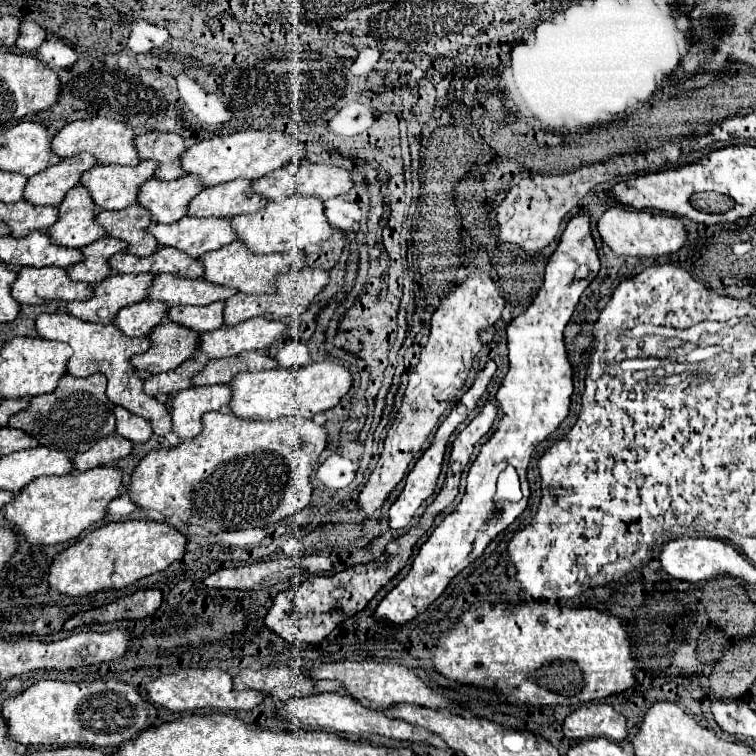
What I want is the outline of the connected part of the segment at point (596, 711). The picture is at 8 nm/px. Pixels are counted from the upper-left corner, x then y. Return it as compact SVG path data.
M587 703L567 715L563 723L567 739L607 737L611 741L623 741L627 737L627 719L607 703Z

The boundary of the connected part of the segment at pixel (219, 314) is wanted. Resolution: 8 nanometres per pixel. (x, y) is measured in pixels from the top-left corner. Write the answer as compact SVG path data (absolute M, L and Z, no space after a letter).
M215 301L205 307L169 307L167 319L199 333L213 331L223 325L223 305L223 301Z

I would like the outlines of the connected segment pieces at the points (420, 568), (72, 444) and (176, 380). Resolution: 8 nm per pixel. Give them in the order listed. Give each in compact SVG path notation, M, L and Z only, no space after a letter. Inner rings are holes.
M577 215L573 217L551 255L551 261L545 267L545 283L539 289L531 307L527 307L517 319L511 321L507 327L507 345L509 345L509 371L497 391L497 403L501 409L501 421L493 437L483 443L477 459L473 461L467 487L461 503L449 513L429 535L429 539L421 545L419 553L415 555L409 573L385 595L379 603L375 617L379 621L389 623L407 623L417 617L427 605L431 605L449 581L465 569L475 557L483 553L487 543L511 525L517 515L523 513L527 507L527 497L523 497L517 505L511 505L509 511L495 511L493 513L493 497L495 497L495 483L499 473L507 465L515 465L521 473L531 459L531 453L539 441L551 435L559 423L569 413L569 397L573 393L573 373L567 361L567 351L563 343L563 329L569 323L579 297L587 289L587 285L595 279L599 271L599 257L597 247L591 237L589 217ZM581 269L587 269L585 277L577 277Z
M65 373L55 391L31 397L23 411L11 415L9 427L25 431L27 435L35 437L41 447L65 451L69 457L87 451L97 441L115 433L115 405L107 399L105 385L107 377L103 373L93 373L91 377L73 377Z
M187 359L185 363L181 363L179 367L165 371L165 373L157 373L157 375L149 375L143 379L143 391L151 397L163 399L171 393L177 393L181 389L193 387L191 383L191 375L199 373L203 367L201 363L197 363L195 359Z

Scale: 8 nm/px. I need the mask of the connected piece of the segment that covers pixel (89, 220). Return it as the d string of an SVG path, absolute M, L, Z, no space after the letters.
M75 185L59 205L59 217L55 225L47 227L45 233L51 237L53 243L61 247L85 247L91 241L101 239L105 231L95 221L95 211L87 189Z

